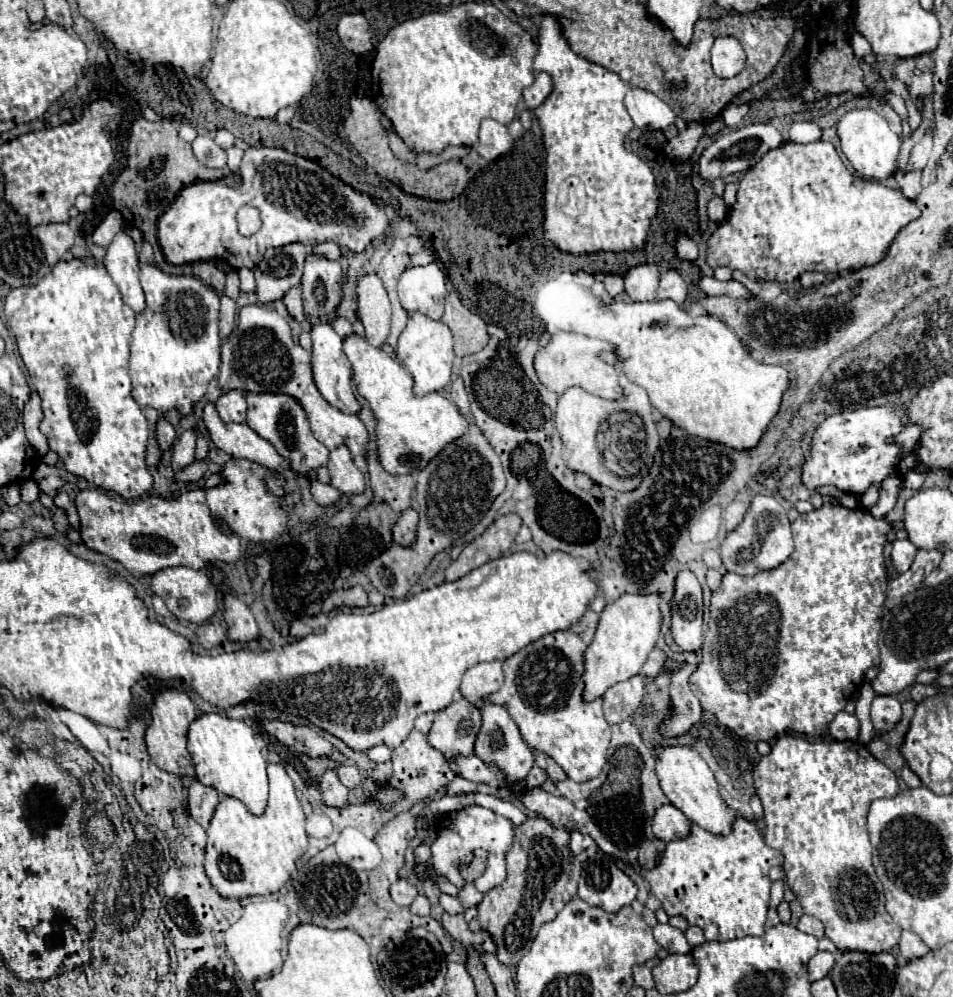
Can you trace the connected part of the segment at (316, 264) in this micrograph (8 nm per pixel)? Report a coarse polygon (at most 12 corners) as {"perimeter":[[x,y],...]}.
{"perimeter":[[308,255],[304,311],[332,315],[342,301],[342,267]]}

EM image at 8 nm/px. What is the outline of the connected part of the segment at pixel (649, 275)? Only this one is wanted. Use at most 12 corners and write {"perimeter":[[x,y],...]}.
{"perimeter":[[638,265],[624,275],[632,301],[654,301],[658,267]]}

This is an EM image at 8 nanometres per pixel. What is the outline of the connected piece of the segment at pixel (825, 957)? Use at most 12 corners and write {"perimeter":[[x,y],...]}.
{"perimeter":[[818,951],[808,961],[808,979],[818,981],[832,971],[834,955]]}

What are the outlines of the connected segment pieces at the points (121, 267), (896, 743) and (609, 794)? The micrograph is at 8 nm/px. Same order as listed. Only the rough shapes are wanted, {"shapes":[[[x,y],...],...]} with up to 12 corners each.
{"shapes":[[[120,231],[106,251],[106,265],[122,301],[146,309],[138,281],[134,241]],[[914,701],[904,703],[902,721],[876,735],[868,751],[888,769],[900,771],[900,753],[914,715]],[[610,757],[588,813],[620,849],[644,839],[642,757]]]}

